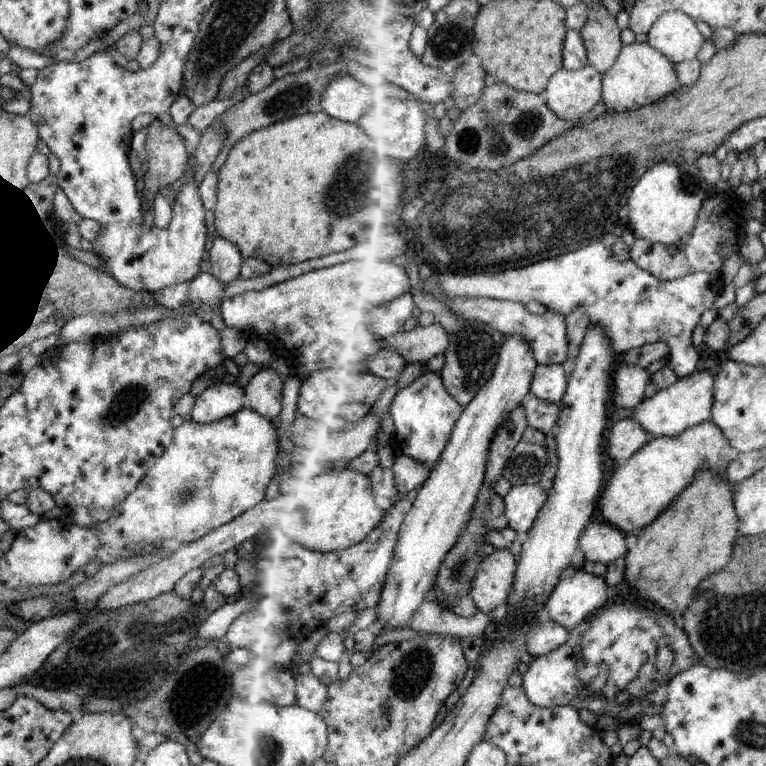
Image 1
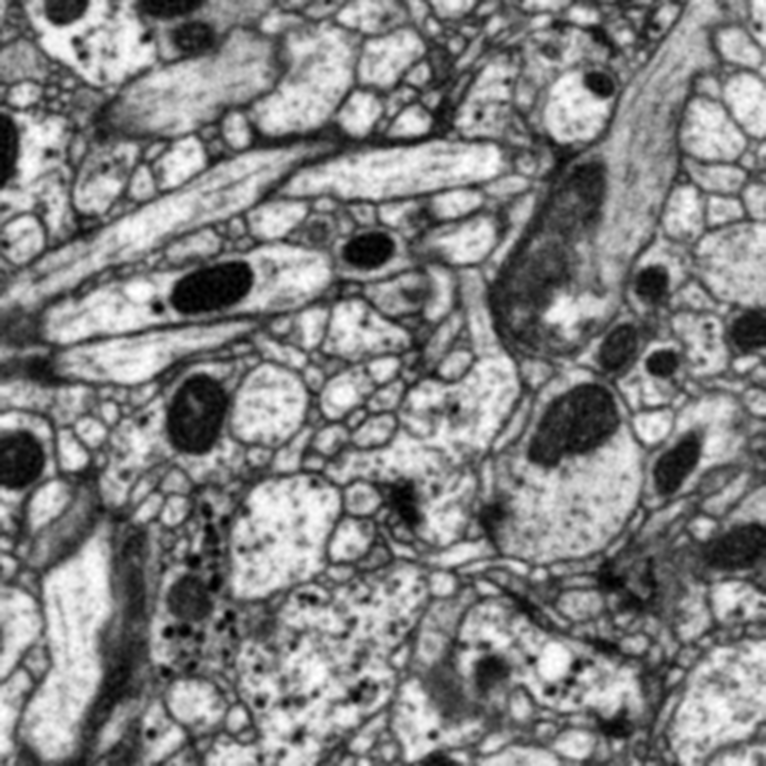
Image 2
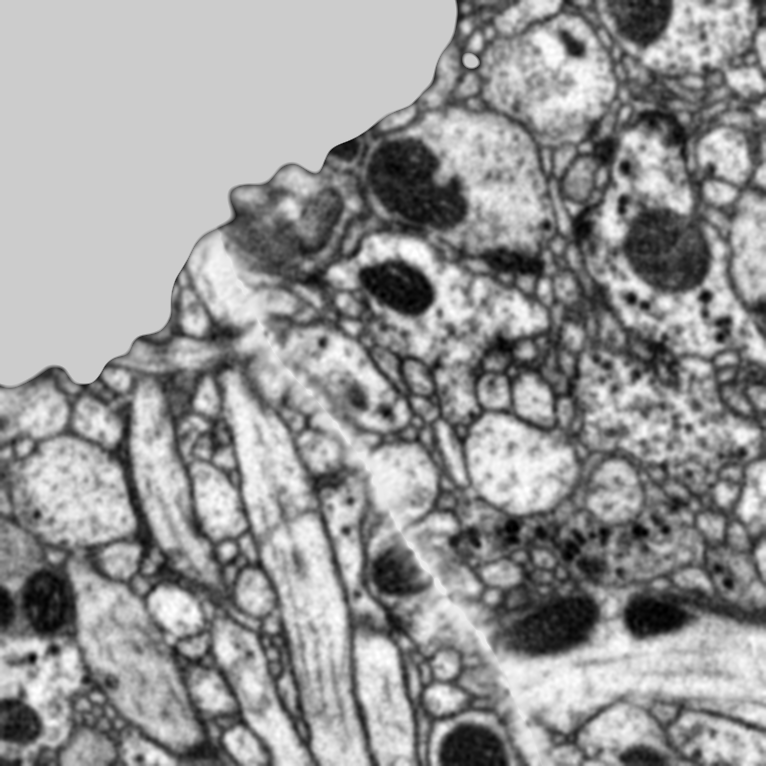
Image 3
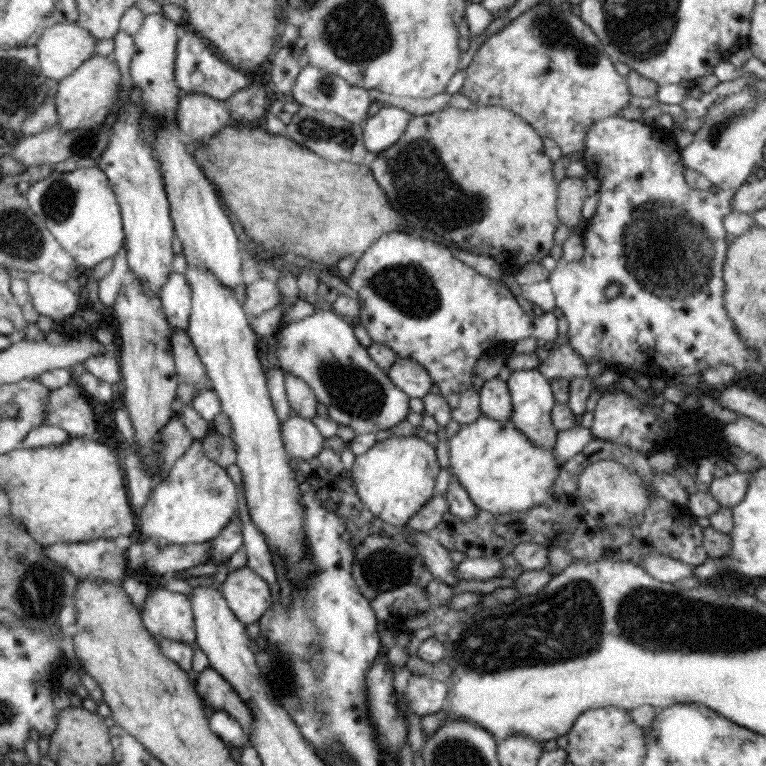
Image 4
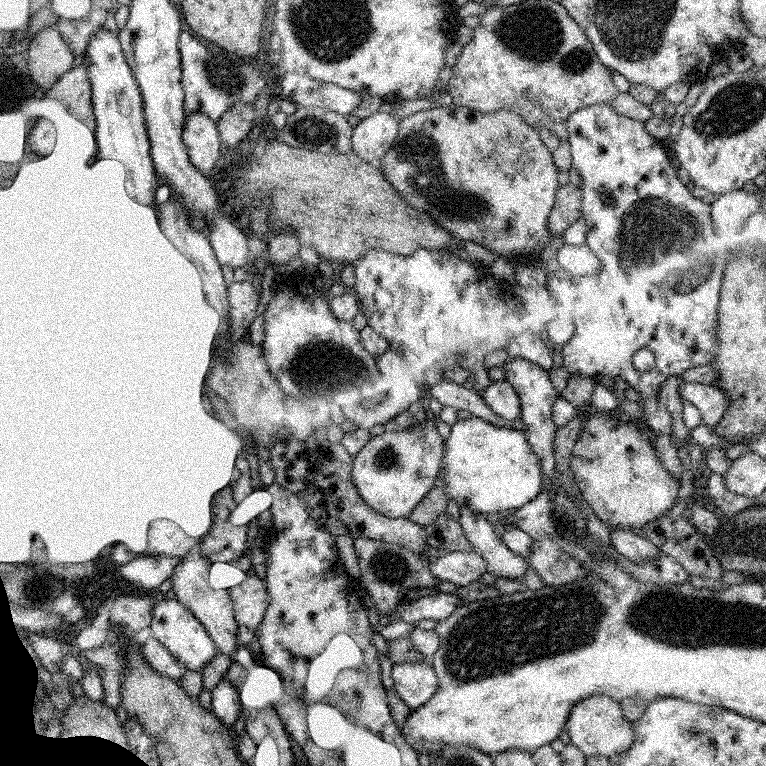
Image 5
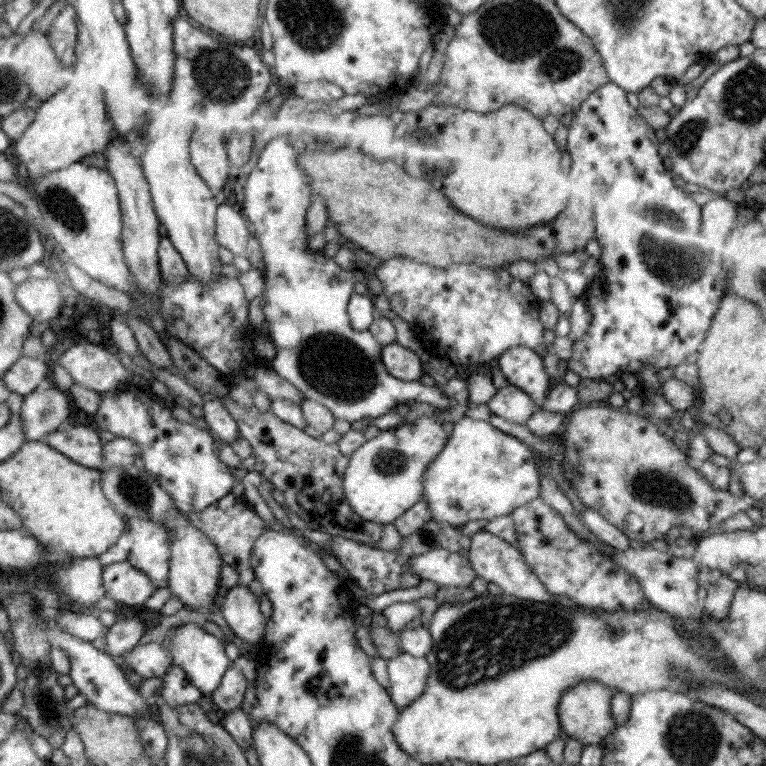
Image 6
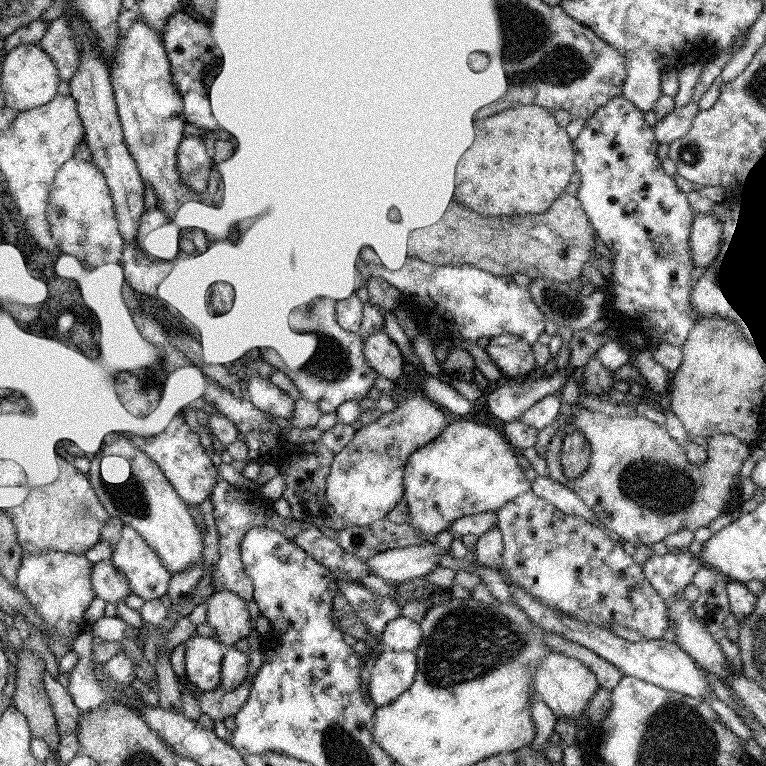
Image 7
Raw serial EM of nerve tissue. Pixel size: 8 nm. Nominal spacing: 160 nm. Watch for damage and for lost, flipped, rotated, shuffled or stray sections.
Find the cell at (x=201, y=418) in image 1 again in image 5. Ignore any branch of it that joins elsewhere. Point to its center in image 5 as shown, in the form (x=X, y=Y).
(x=537, y=393)

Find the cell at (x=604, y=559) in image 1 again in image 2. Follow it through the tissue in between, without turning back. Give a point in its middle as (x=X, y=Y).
(x=234, y=130)

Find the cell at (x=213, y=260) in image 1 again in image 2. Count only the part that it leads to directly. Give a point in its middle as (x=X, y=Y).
(x=468, y=551)

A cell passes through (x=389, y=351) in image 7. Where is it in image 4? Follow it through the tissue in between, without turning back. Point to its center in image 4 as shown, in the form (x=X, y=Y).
(x=414, y=379)

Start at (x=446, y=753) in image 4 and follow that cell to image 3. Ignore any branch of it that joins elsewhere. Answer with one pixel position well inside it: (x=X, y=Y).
(x=468, y=755)

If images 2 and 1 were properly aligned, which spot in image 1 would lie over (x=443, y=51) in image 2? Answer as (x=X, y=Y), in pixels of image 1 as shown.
(x=716, y=350)

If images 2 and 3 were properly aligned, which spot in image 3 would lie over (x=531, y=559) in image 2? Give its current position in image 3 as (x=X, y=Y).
(x=546, y=219)

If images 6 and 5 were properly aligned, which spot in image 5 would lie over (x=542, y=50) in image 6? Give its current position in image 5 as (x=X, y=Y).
(x=544, y=54)

